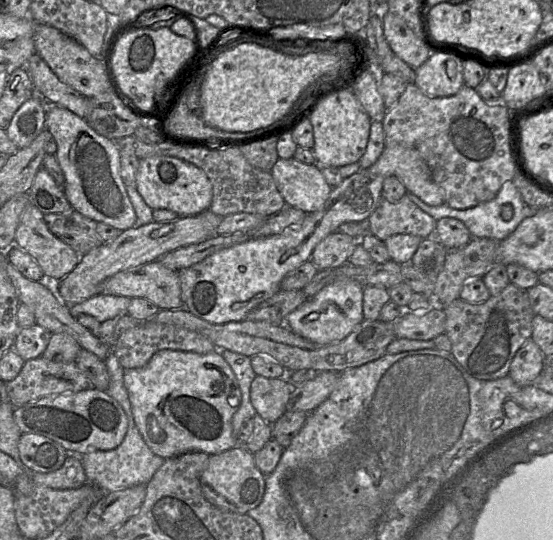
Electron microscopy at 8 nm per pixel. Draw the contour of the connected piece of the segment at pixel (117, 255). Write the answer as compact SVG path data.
M208 209L198 215L178 217L171 222L152 222L122 231L114 240L102 243L80 257L75 268L59 281L59 298L71 308L99 294L101 284L120 271L156 261L171 251L218 236L217 227L222 219Z

